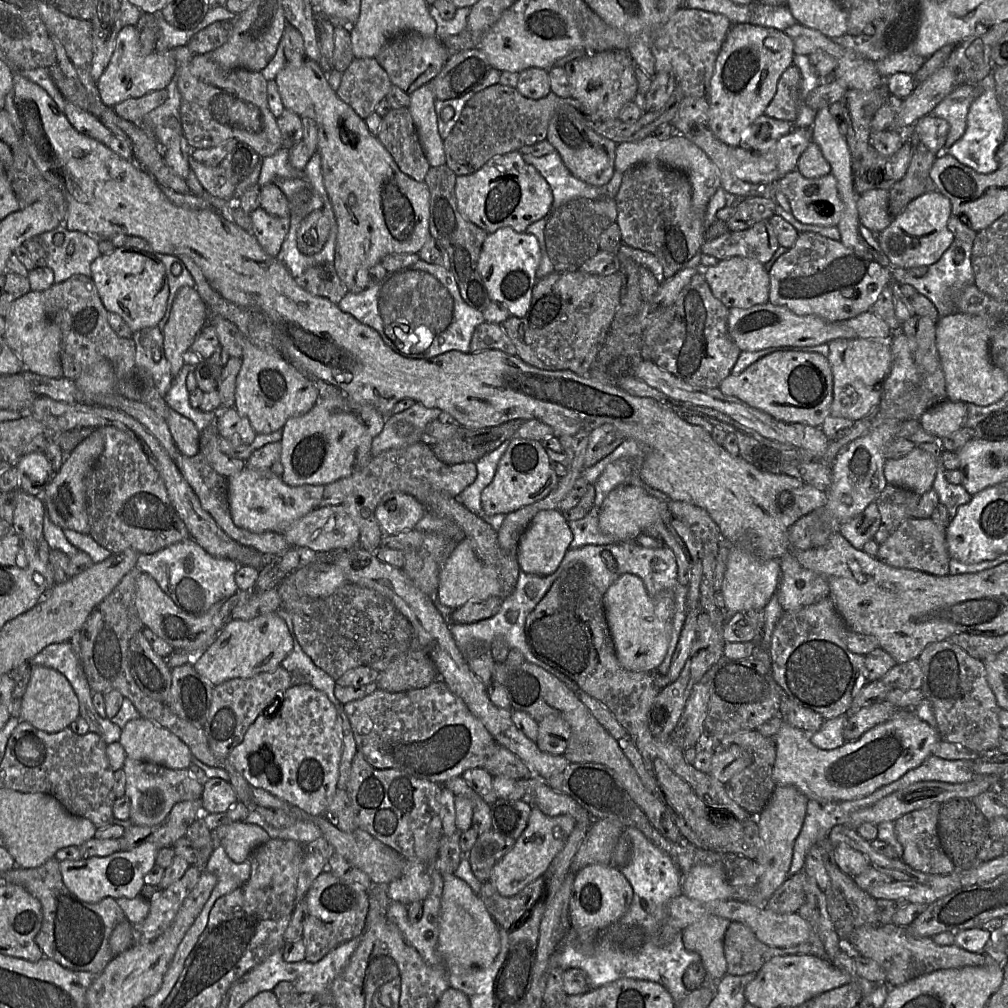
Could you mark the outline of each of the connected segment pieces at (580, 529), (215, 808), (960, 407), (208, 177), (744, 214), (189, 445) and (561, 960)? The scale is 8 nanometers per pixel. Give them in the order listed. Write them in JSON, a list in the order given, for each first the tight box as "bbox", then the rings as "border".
[{"bbox":[568,506,618,549],"border":[[[593,506],[583,519],[568,521],[568,526],[573,536],[569,549],[585,545],[600,546],[618,543],[615,538],[600,531],[598,507]]]},{"bbox":[202,777,238,813],"border":[[[214,777],[208,779],[203,786],[202,813],[225,813],[238,802],[230,781]]]},{"bbox":[920,399,966,440],"border":[[[949,399],[933,406],[920,417],[921,427],[939,440],[964,427],[966,403]]]},{"bbox":[189,155,240,200],"border":[[[192,155],[189,157],[189,166],[194,171],[205,191],[221,199],[229,200],[234,197],[235,188],[240,181],[228,177],[223,168],[201,164]]]},{"bbox":[726,196,776,231],"border":[[[750,196],[739,200],[734,215],[726,221],[729,231],[741,231],[757,222],[770,220],[775,215],[776,202],[773,198]]]},{"bbox":[165,408,200,457],"border":[[[170,408],[165,421],[181,454],[192,457],[199,453],[200,432],[191,420]]]},{"bbox":[551,827,701,1005],"border":[[[627,827],[623,833],[632,844],[629,863],[619,867],[634,892],[628,911],[618,921],[604,928],[588,948],[578,947],[571,942],[571,935],[568,933],[552,957],[551,967],[583,970],[591,989],[622,978],[653,981],[665,987],[678,1005],[689,993],[683,981],[686,969],[701,960],[698,953],[684,947],[683,930],[667,923],[669,901],[683,894],[682,874],[671,857],[655,846],[640,830]]]}]

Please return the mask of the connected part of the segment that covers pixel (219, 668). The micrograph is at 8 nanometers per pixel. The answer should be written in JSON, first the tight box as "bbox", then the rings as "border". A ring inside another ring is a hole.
{"bbox":[192,612,293,686],"border":[[[276,612],[251,620],[230,619],[214,643],[192,659],[194,669],[213,686],[233,678],[250,678],[279,667],[293,649],[293,638],[286,622]]]}

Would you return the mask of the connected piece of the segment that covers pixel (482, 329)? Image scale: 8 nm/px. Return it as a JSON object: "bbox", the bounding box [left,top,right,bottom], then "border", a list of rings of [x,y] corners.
{"bbox":[470,322,517,355],"border":[[[484,322],[478,325],[472,335],[470,352],[487,349],[501,350],[509,355],[517,355],[517,349],[500,324]]]}

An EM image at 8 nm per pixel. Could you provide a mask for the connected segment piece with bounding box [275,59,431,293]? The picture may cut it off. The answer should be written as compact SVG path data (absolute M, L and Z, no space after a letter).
M305 60L300 65L287 63L275 78L285 109L301 118L313 119L318 128L316 152L321 158L322 177L337 223L334 268L349 292L359 293L370 285L369 270L390 254L418 254L428 237L430 192L427 184L404 174L390 153L372 134L365 120L343 102L327 81L327 74L319 63Z

